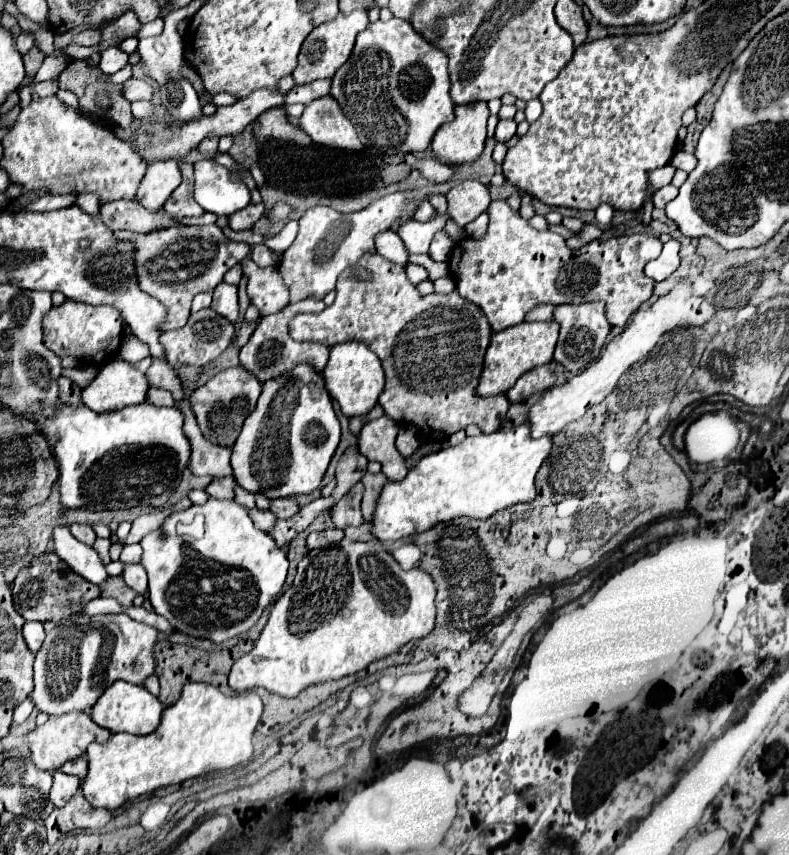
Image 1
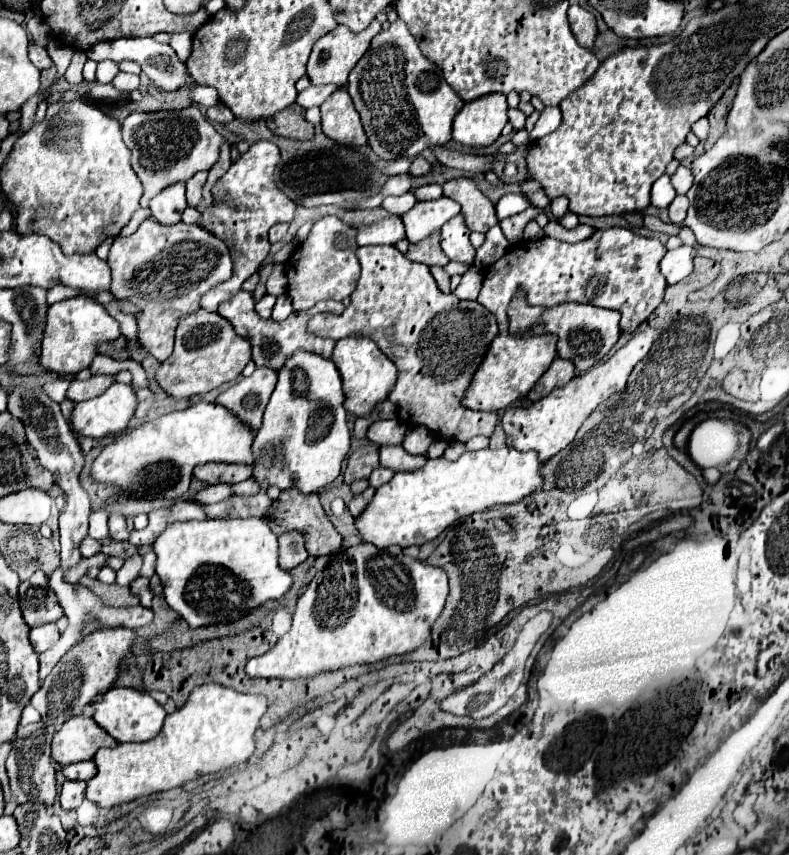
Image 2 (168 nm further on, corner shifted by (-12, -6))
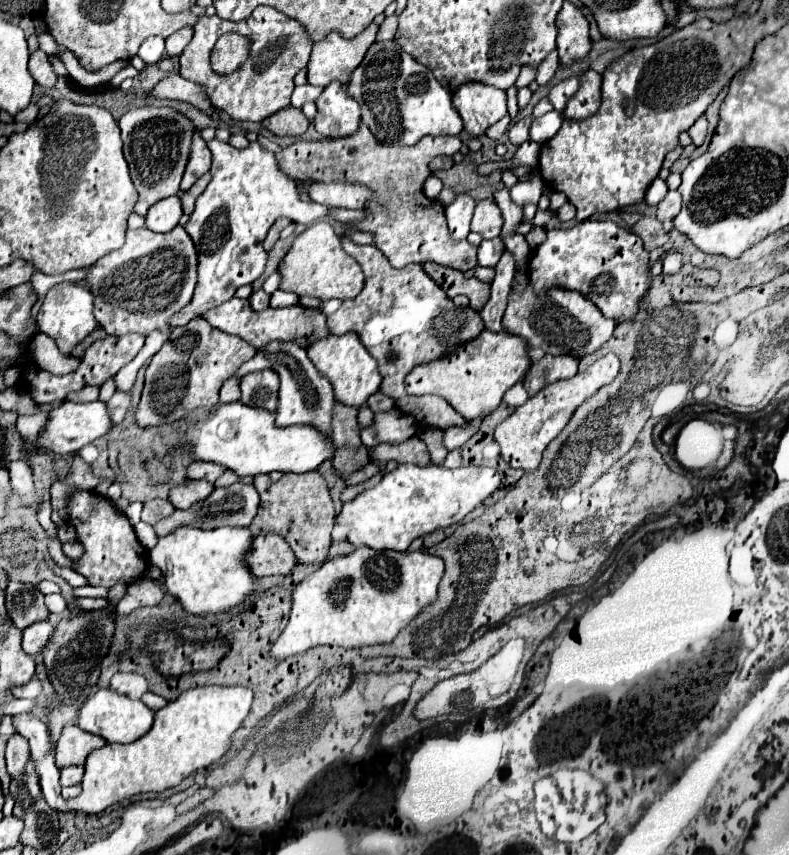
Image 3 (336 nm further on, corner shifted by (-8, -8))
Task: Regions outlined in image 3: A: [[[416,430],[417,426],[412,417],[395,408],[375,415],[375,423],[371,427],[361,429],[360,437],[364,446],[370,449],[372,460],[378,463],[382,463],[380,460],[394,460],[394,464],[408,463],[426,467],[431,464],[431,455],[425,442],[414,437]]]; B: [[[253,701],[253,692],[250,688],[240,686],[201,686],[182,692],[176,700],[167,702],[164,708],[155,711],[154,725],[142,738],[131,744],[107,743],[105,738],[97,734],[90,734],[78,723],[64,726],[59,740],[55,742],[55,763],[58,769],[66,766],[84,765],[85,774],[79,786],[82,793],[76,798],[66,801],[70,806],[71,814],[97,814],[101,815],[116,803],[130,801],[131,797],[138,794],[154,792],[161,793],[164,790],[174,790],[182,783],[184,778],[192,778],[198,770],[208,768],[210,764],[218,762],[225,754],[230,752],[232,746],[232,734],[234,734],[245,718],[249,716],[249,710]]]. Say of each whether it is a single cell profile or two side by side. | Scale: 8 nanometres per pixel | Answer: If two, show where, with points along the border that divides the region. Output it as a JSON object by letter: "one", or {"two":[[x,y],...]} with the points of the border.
{"A":{"two":[[414,437],[394,444],[378,442],[371,450]]},"B":{"two":[[106,744],[96,748],[82,764]]}}

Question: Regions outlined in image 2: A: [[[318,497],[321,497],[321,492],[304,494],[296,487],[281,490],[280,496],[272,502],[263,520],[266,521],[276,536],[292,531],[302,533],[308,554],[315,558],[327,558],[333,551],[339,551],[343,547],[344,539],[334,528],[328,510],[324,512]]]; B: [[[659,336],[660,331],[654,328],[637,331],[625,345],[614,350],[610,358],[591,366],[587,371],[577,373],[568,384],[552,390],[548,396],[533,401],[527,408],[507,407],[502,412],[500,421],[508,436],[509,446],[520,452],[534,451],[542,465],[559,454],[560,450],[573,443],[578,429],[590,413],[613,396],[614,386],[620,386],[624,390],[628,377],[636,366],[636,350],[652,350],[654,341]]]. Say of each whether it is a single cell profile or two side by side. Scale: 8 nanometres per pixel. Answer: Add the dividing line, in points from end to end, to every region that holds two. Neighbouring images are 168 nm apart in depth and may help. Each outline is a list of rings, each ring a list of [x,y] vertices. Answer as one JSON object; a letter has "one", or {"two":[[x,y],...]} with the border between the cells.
{"A":"one","B":"one"}

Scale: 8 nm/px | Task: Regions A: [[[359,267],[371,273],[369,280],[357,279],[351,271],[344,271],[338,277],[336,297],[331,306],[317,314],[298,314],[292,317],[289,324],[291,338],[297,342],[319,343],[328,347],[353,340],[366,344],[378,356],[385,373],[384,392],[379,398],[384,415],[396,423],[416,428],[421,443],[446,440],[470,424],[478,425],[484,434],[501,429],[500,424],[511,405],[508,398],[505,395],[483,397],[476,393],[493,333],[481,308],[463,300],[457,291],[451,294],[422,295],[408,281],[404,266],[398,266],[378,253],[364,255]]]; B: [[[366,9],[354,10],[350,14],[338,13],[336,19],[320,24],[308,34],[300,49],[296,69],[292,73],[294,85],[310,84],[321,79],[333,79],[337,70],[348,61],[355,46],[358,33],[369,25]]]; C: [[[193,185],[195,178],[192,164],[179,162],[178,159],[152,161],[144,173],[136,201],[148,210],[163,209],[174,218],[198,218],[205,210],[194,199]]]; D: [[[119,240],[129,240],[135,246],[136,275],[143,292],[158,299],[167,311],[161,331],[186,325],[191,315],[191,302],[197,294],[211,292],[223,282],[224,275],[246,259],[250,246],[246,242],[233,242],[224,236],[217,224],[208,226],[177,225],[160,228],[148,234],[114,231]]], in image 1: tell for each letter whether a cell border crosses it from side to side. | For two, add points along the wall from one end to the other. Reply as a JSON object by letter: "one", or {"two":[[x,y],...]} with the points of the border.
{"A":"one","B":"one","C":{"two":[[179,162],[180,182],[165,200],[163,208]]},"D":"one"}

